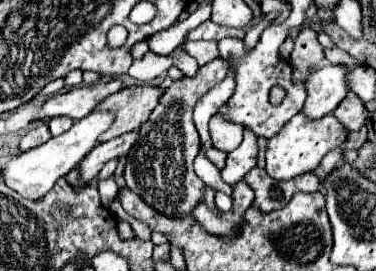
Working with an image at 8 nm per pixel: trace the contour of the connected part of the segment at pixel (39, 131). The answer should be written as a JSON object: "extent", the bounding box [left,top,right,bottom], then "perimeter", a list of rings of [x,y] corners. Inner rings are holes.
{"extent":[19,123,51,151],"perimeter":[[[43,123],[43,125],[39,125],[39,127],[35,127],[35,129],[31,129],[23,139],[21,139],[21,143],[19,143],[19,149],[21,151],[29,151],[29,149],[33,149],[33,147],[39,147],[41,143],[45,143],[45,141],[49,141],[51,139],[51,133],[49,133],[49,127]]]}

